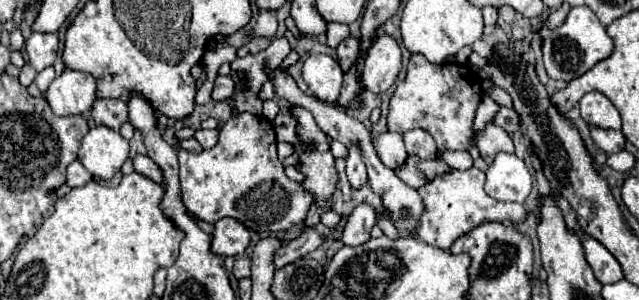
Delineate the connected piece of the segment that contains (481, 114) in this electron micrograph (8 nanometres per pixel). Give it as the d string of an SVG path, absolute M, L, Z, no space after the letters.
M484 95L484 99L480 101L480 107L476 111L476 117L474 117L474 127L472 127L474 129L474 135L472 135L472 139L476 139L476 133L484 131L484 125L492 123L494 115L498 113L498 109L500 109L500 105L492 97Z

